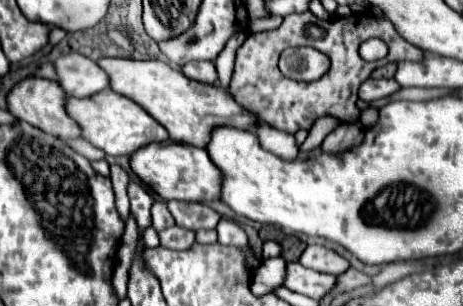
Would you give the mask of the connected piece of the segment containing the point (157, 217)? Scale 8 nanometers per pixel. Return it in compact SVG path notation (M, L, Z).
M156 201L156 203L152 205L152 227L154 227L156 231L162 231L162 229L172 227L172 225L174 225L174 217L170 215L166 203L164 203L164 201Z

